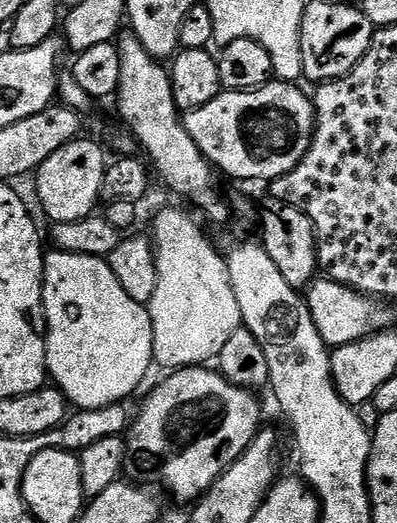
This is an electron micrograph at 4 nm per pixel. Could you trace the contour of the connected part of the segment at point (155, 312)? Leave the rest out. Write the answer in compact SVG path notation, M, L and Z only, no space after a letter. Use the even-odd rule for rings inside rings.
M162 210L154 218L154 234L152 233L152 241L154 243L154 259L156 260L156 292L152 292L152 300L148 304L148 309L150 312L150 319L152 320L152 340L154 341L154 360L155 363L160 367L163 366L163 371L173 372L182 369L183 366L200 366L203 364L210 364L217 359L218 353L224 348L224 344L228 344L229 337L232 336L232 332L243 329L242 317L240 316L240 304L236 304L236 292L232 292L232 280L228 276L228 268L226 267L226 259L220 253L218 255L217 250L210 244L209 240L206 239L206 234L185 214L182 210Z

